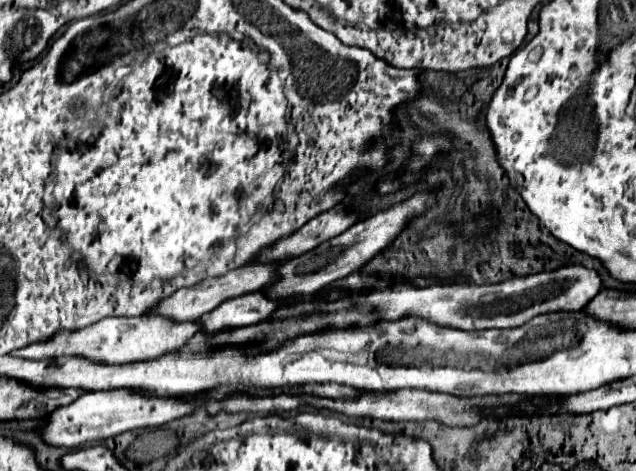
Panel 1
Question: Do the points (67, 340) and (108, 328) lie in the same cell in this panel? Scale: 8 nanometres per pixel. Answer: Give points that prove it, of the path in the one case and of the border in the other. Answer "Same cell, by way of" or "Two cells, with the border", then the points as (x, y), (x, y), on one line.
Same cell, by way of (88, 338)

